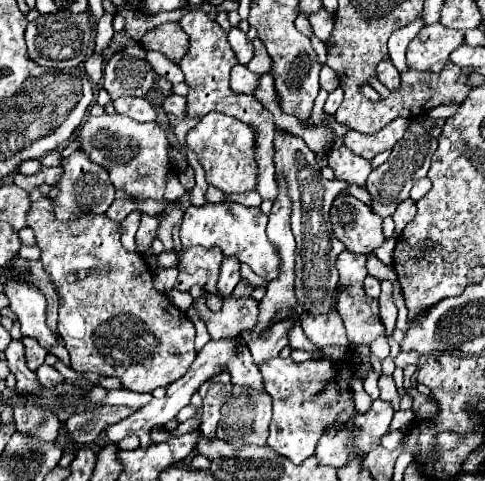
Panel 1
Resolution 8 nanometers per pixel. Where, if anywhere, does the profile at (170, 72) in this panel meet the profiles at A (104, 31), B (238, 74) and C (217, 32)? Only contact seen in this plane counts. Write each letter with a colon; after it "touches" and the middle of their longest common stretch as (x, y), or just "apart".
A: apart
B: apart
C: touches (181, 70)

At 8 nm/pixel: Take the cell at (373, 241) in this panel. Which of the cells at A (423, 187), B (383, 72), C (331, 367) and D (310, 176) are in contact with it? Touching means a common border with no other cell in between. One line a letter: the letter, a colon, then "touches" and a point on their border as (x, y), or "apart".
A: apart
B: apart
C: apart
D: touches (332, 226)

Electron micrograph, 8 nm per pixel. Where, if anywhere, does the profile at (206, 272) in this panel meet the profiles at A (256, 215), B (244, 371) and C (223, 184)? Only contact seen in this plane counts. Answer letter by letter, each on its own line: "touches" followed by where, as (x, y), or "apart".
A: touches (207, 248)
B: apart
C: apart

